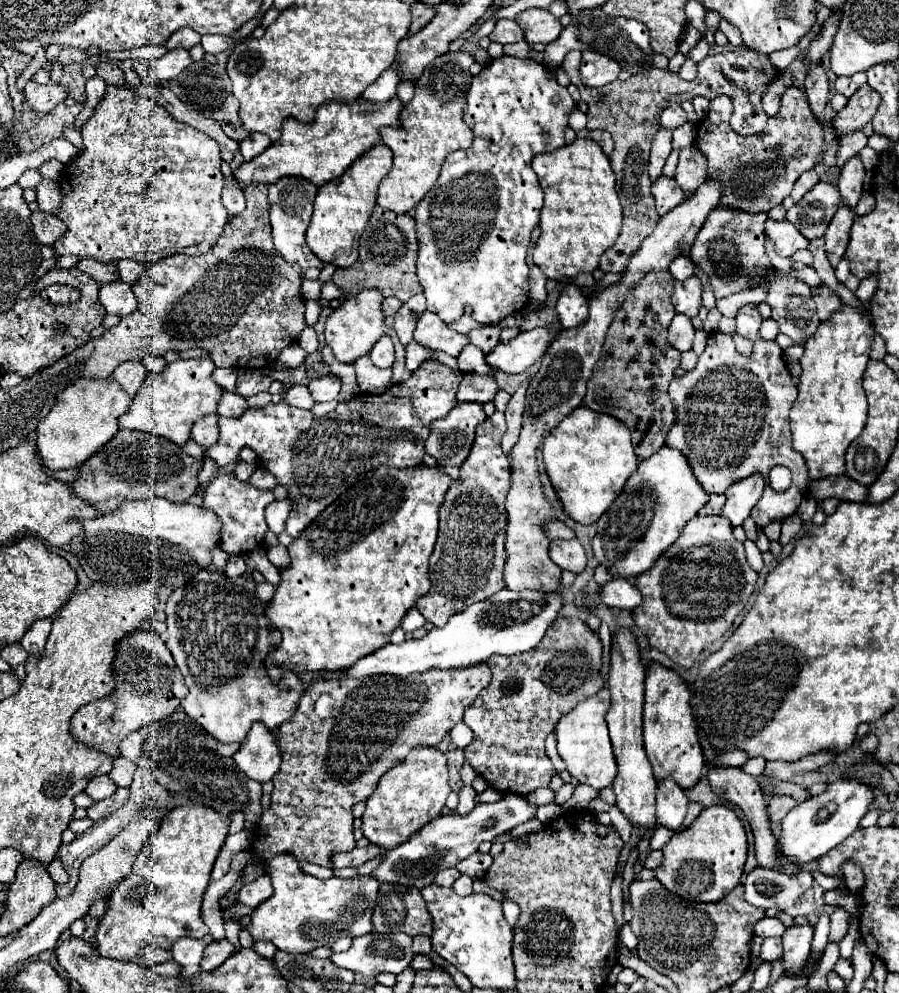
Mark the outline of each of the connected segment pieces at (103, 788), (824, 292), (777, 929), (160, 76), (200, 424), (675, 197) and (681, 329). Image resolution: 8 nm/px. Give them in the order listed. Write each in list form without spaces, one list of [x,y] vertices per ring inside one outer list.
[[[100,775],[100,777],[94,777],[84,791],[86,791],[94,801],[100,801],[100,799],[112,797],[116,789],[118,789],[116,783],[114,783],[108,775]]]
[[[826,285],[812,287],[812,297],[816,301],[816,309],[818,309],[816,315],[820,321],[828,319],[828,315],[832,315],[832,311],[838,311],[838,307],[842,303],[840,297],[832,289],[828,289]]]
[[[762,917],[756,923],[756,927],[754,927],[754,933],[760,935],[762,939],[766,939],[766,937],[780,937],[784,931],[786,931],[786,927],[784,927],[784,923],[778,917]]]
[[[172,49],[160,59],[152,61],[148,67],[148,73],[150,77],[156,77],[158,81],[170,81],[178,73],[182,73],[190,63],[192,63],[192,57],[186,49]]]
[[[208,415],[208,417],[202,417],[194,423],[192,427],[192,439],[202,445],[206,451],[216,445],[218,441],[218,423],[216,423],[216,415]]]
[[[660,177],[656,183],[652,183],[652,195],[656,199],[658,215],[666,215],[674,207],[678,207],[686,197],[684,191],[676,185],[676,181],[666,177]]]
[[[674,315],[670,327],[668,327],[668,343],[676,351],[688,351],[692,349],[694,341],[694,325],[686,315]]]

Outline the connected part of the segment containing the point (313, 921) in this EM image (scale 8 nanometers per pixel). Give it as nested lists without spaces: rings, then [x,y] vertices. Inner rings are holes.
[[[288,851],[274,855],[264,867],[272,877],[274,895],[260,903],[250,915],[246,931],[254,941],[270,941],[286,953],[308,953],[316,947],[330,947],[344,933],[358,937],[372,931],[372,913],[380,885],[376,877],[318,879],[306,875]]]

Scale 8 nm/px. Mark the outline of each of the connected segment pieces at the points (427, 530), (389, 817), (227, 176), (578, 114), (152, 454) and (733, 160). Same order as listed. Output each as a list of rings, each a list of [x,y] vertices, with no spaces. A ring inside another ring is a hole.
[[[418,465],[414,469],[392,469],[392,467],[378,467],[376,471],[370,471],[364,479],[360,479],[354,487],[350,487],[344,495],[340,495],[340,499],[336,499],[330,507],[326,507],[306,529],[304,533],[292,541],[292,545],[288,545],[288,555],[290,555],[290,565],[280,569],[280,583],[276,585],[274,597],[270,599],[270,603],[266,605],[264,615],[268,617],[268,621],[272,623],[274,629],[278,629],[282,633],[282,641],[278,647],[274,647],[266,659],[266,671],[270,675],[270,679],[276,683],[276,667],[284,667],[286,671],[292,671],[296,675],[300,673],[338,673],[338,671],[346,671],[346,667],[352,667],[352,663],[356,663],[358,659],[362,659],[364,655],[370,655],[372,651],[384,647],[386,643],[390,643],[390,633],[402,623],[406,611],[410,607],[414,607],[416,599],[424,593],[430,591],[430,579],[428,579],[428,559],[432,555],[434,543],[436,543],[436,533],[438,533],[438,507],[444,501],[444,495],[450,487],[450,477],[446,473],[442,473],[440,469],[432,469],[426,465]]]
[[[414,747],[402,763],[398,763],[396,767],[392,767],[392,771],[386,771],[380,777],[378,787],[368,797],[366,811],[362,815],[364,837],[374,845],[384,847],[386,851],[398,847],[414,833],[418,833],[426,823],[440,817],[448,793],[450,785],[444,753],[436,747]]]
[[[222,161],[221,171],[224,176],[224,189],[222,189],[222,203],[228,209],[230,215],[238,215],[244,211],[246,207],[246,199],[244,199],[244,191],[240,187],[236,187],[234,183],[234,175],[228,163]]]
[[[572,107],[572,111],[568,113],[568,123],[574,131],[580,131],[586,127],[586,115],[578,107]]]
[[[124,429],[80,467],[80,479],[72,485],[72,489],[78,497],[92,505],[106,501],[110,497],[126,499],[164,497],[174,503],[182,503],[188,501],[198,491],[200,471],[202,461],[186,455],[182,447],[178,447],[176,443],[160,439],[158,435]]]
[[[790,85],[786,87],[782,101],[780,101],[780,111],[768,119],[768,125],[764,131],[756,133],[756,135],[740,135],[730,127],[730,117],[734,111],[734,103],[728,95],[718,95],[716,99],[710,101],[710,111],[706,115],[704,121],[700,121],[700,129],[698,129],[698,137],[694,141],[694,147],[704,153],[706,161],[708,161],[708,175],[712,177],[714,173],[718,175],[718,179],[722,181],[722,197],[718,201],[716,207],[734,207],[740,211],[748,211],[748,213],[758,213],[758,211],[770,211],[776,205],[782,205],[784,197],[790,195],[794,183],[798,181],[798,177],[816,167],[818,157],[824,151],[824,139],[822,139],[822,127],[812,119],[812,111],[808,107],[806,101],[806,93],[804,89]]]

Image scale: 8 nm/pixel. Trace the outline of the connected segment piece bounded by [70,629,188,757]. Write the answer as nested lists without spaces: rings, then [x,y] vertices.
[[[152,629],[132,631],[118,641],[112,673],[116,679],[112,695],[80,707],[80,711],[76,711],[72,717],[70,735],[92,749],[106,753],[108,757],[118,757],[118,745],[128,733],[168,717],[172,711],[176,711],[188,689],[164,641]]]

